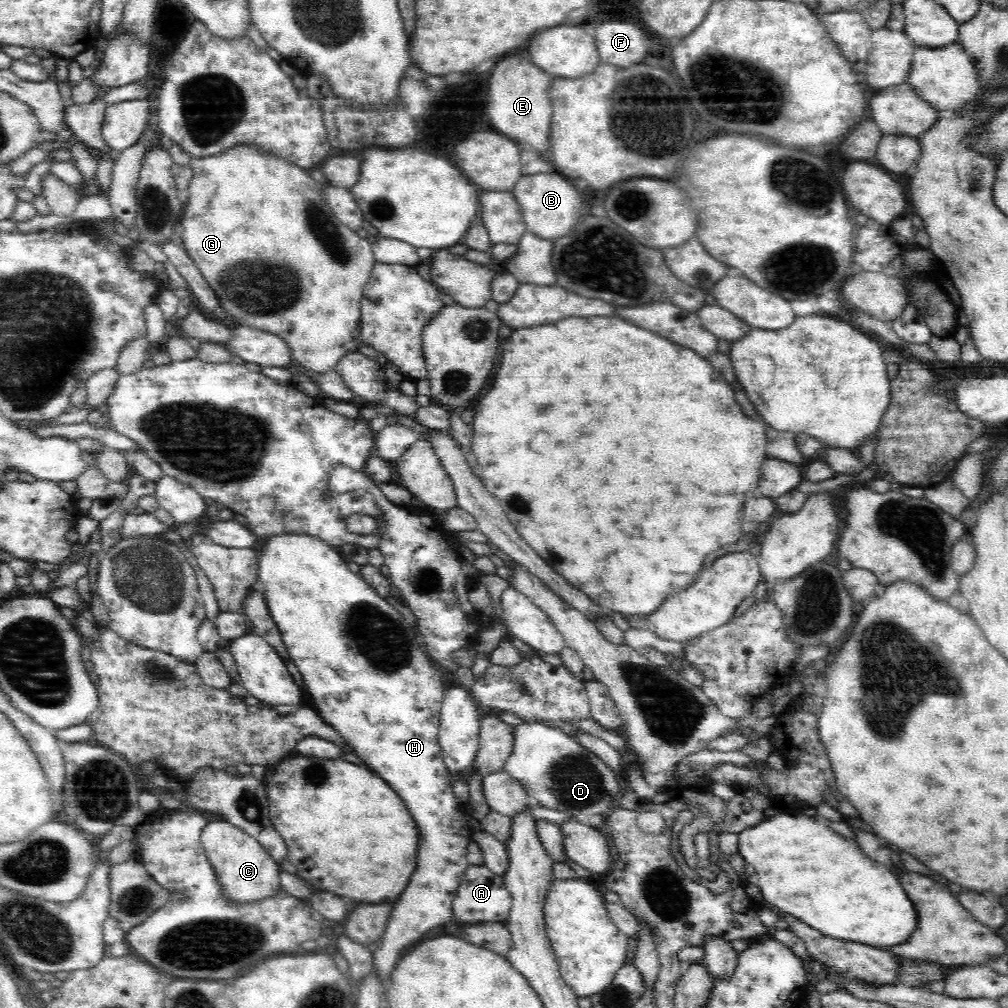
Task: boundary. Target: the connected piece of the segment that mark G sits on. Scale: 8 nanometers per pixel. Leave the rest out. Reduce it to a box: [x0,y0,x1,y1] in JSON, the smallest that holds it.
[179,145,377,374]

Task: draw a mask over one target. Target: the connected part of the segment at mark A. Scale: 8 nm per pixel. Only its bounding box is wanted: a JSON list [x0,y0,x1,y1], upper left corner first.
[452,865,512,924]

